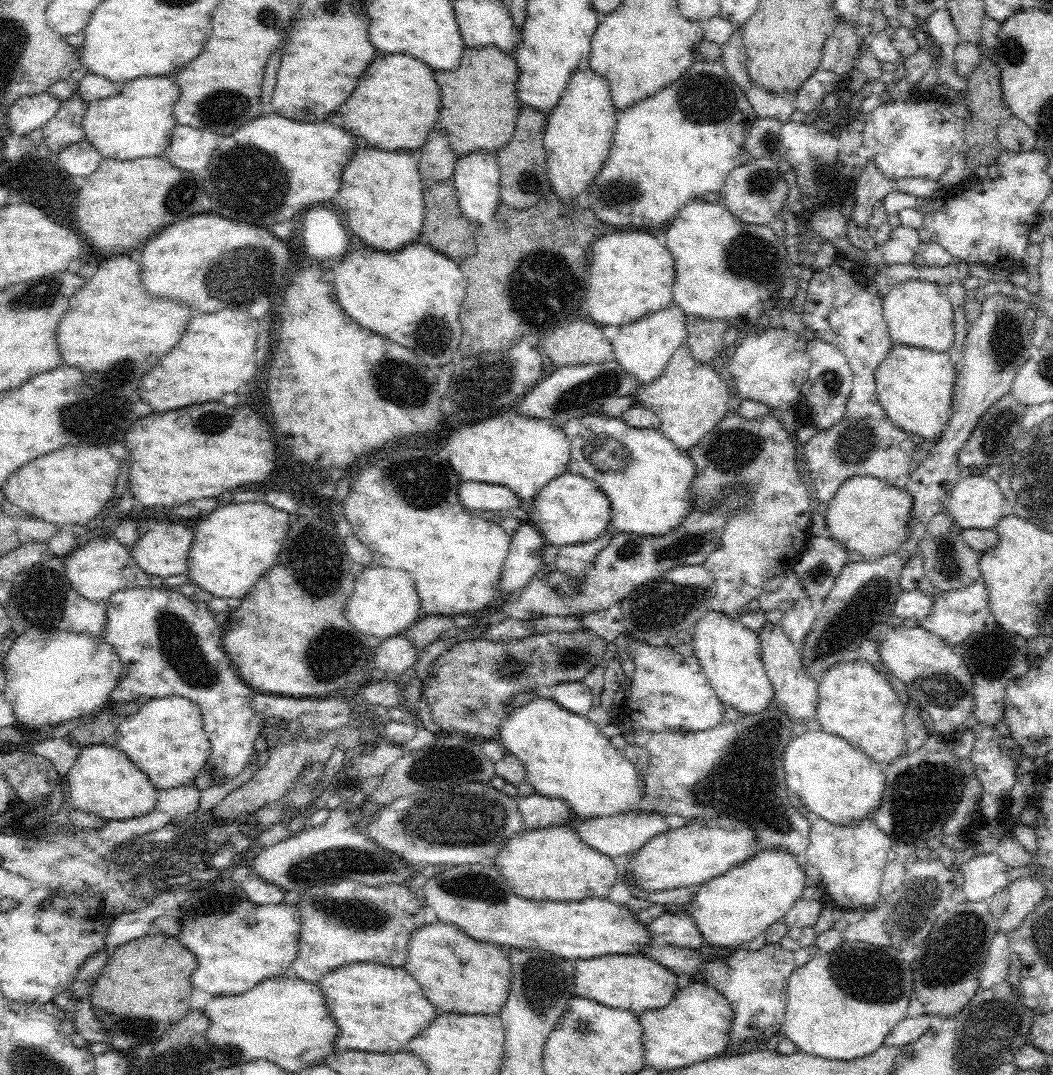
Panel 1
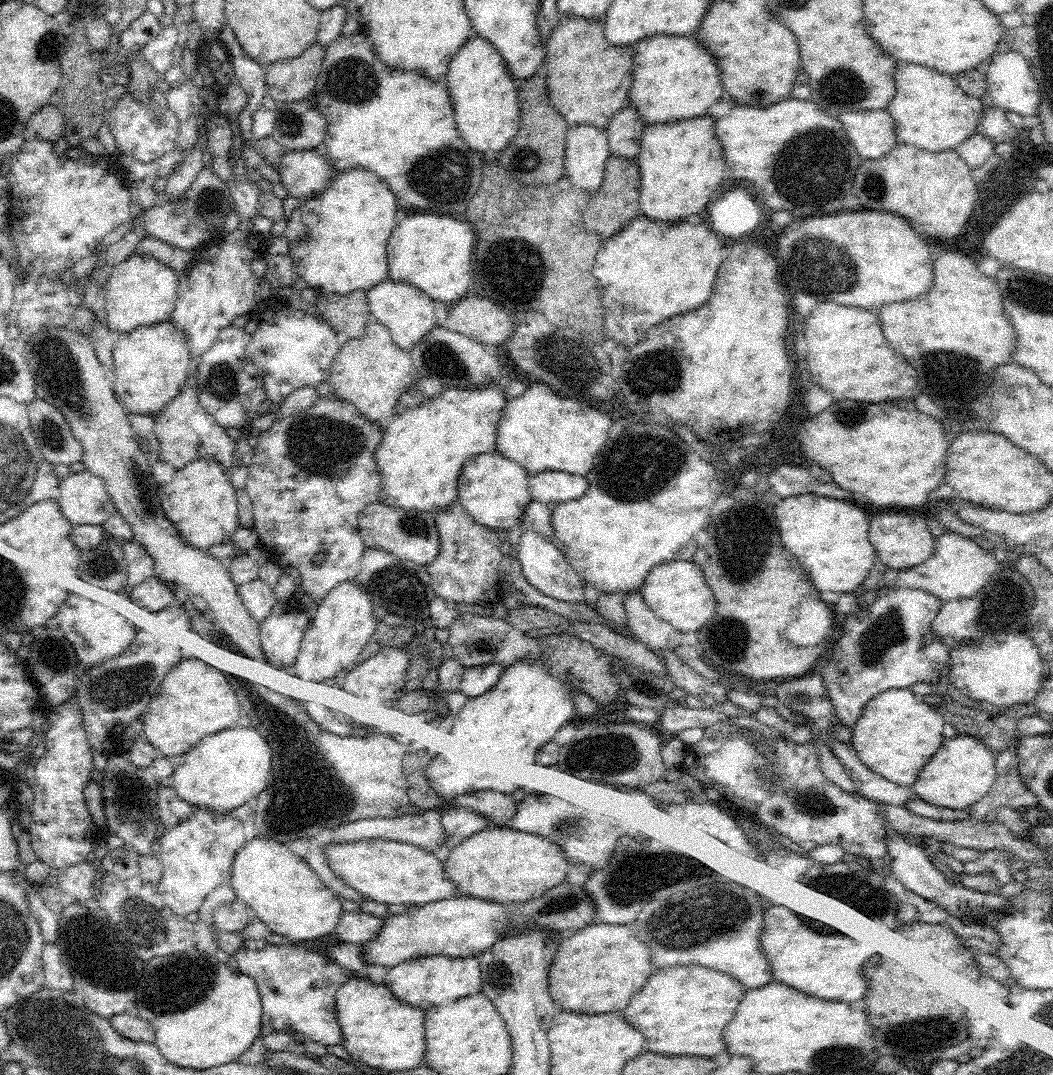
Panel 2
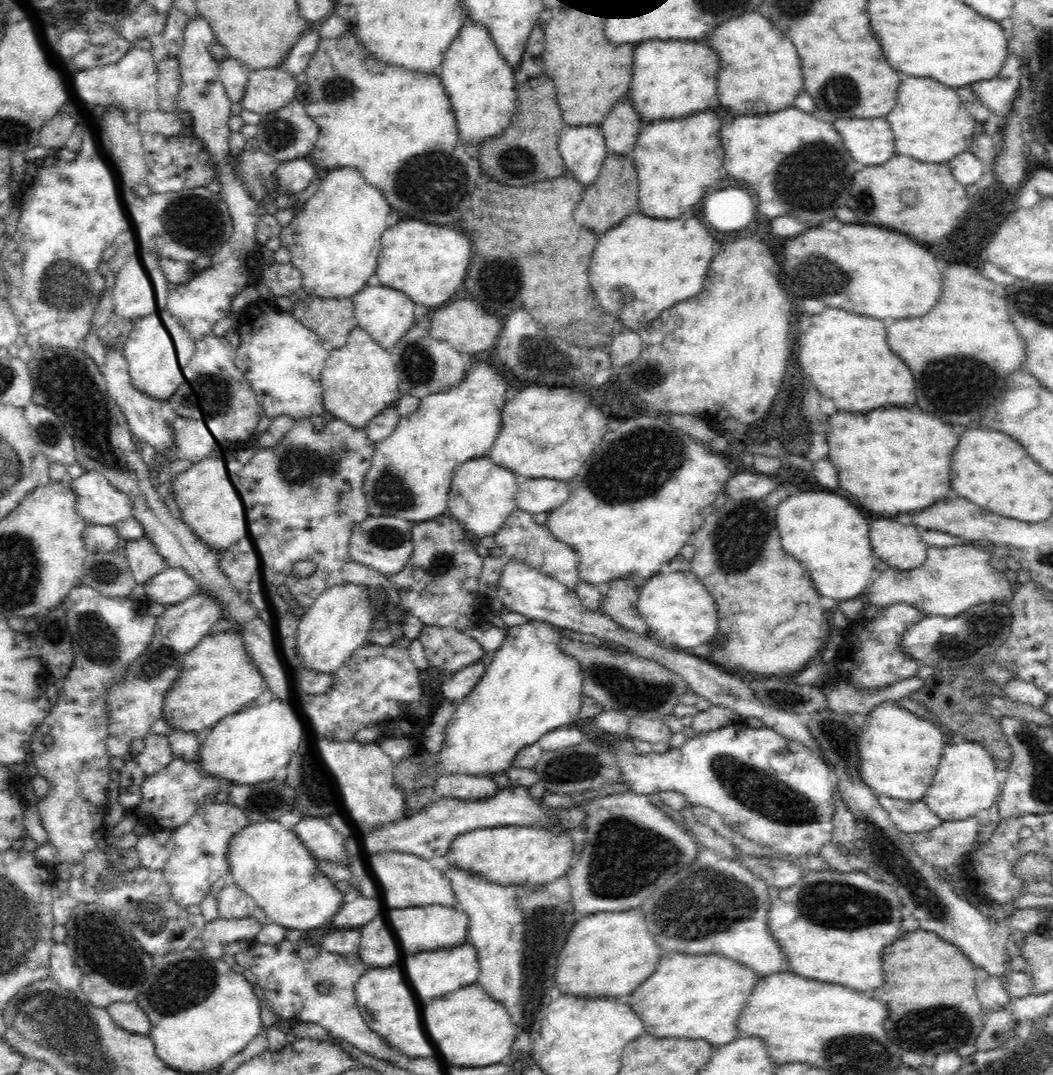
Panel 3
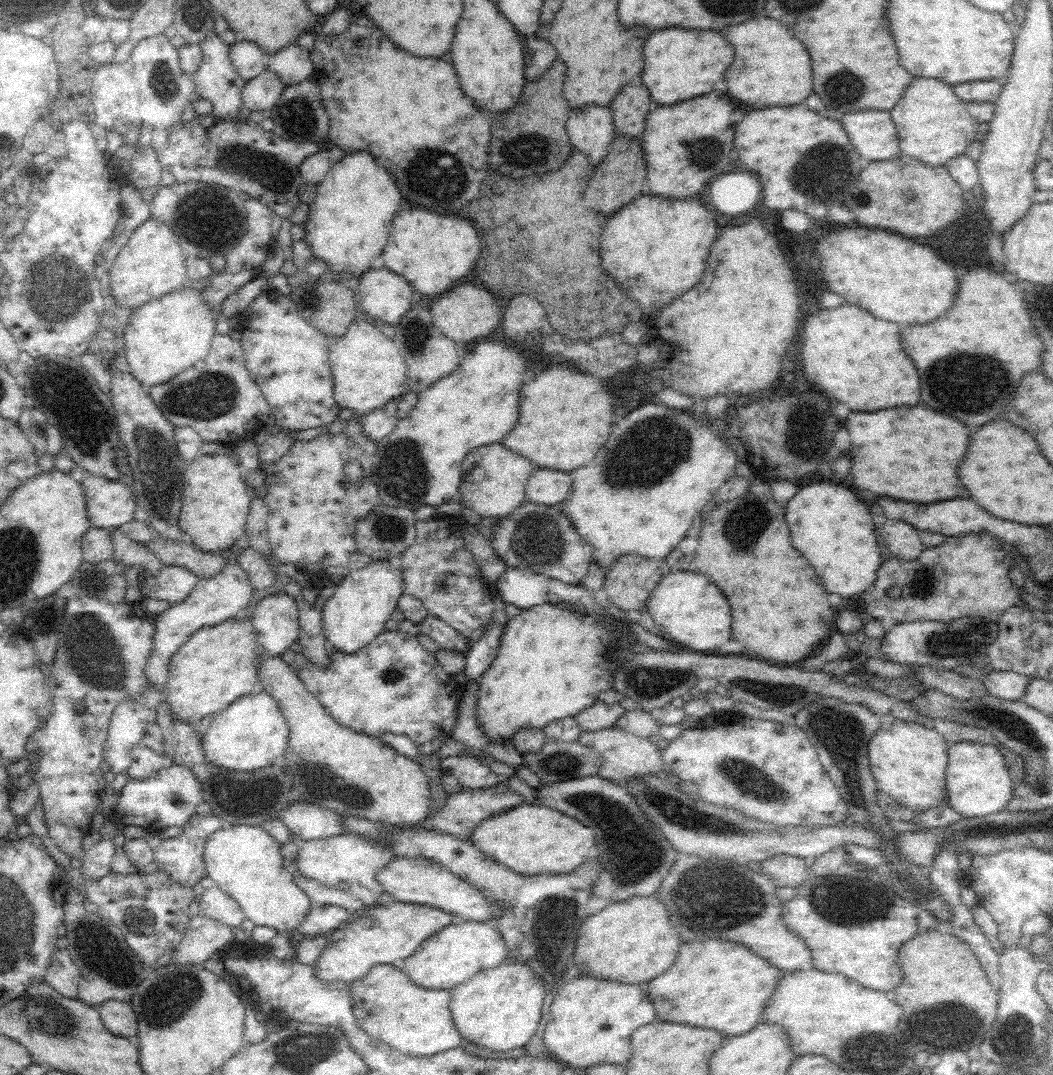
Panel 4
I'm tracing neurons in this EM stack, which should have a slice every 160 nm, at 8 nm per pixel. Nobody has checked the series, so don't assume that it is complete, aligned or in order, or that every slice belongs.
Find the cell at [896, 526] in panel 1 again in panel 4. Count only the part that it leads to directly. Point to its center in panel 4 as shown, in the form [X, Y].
[215, 500]

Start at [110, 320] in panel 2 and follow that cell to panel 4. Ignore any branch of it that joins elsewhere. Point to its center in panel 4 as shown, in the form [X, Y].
[152, 266]

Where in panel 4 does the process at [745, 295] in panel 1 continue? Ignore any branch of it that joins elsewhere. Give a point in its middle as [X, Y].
[350, 223]

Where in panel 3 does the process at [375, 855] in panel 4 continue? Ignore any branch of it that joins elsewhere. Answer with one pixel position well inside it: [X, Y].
[428, 834]

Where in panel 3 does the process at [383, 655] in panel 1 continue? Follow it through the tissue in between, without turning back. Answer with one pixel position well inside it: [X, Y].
[620, 602]

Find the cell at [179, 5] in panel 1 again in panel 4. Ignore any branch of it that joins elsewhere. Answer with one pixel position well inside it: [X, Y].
[940, 35]

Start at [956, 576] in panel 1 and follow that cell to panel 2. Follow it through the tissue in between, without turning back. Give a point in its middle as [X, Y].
[105, 567]

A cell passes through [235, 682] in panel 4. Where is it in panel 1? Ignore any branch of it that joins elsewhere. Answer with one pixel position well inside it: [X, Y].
[854, 702]

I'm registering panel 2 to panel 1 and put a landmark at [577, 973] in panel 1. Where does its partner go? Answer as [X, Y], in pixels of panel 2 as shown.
[473, 978]

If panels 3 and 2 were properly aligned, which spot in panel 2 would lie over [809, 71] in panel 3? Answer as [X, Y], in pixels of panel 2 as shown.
[816, 58]

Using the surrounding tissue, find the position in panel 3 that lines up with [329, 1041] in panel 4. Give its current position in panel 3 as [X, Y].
[340, 1037]

